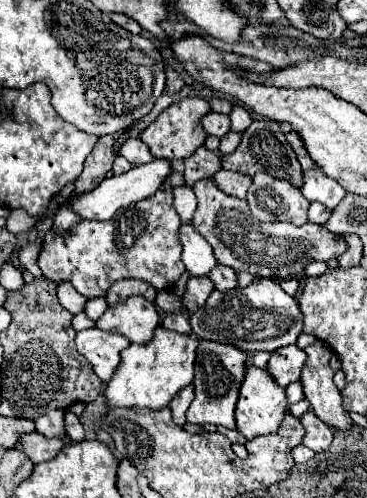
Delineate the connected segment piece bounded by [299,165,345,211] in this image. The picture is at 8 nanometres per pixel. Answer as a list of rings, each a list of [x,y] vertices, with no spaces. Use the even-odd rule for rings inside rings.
[[[315,165],[309,171],[303,171],[303,185],[299,189],[307,201],[319,201],[327,209],[335,209],[337,203],[345,197],[343,187],[335,181],[329,179],[319,165]]]

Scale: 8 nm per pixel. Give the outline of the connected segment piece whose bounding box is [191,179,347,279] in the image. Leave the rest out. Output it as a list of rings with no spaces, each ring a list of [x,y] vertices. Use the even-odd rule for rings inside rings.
[[[213,179],[197,181],[193,193],[197,197],[197,211],[191,223],[209,241],[215,259],[235,271],[271,279],[295,277],[301,275],[311,261],[329,261],[347,249],[347,243],[335,241],[335,233],[327,231],[323,225],[305,223],[297,227],[293,223],[261,223],[251,215],[245,199],[225,195]]]

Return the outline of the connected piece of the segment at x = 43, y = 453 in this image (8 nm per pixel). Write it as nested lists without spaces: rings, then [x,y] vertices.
[[[33,431],[29,435],[23,435],[21,437],[21,445],[23,445],[23,451],[27,453],[27,457],[33,461],[33,463],[41,463],[41,461],[47,461],[47,459],[53,459],[55,453],[59,453],[59,449],[63,445],[71,443],[71,439],[65,435],[65,437],[43,437],[41,433]]]

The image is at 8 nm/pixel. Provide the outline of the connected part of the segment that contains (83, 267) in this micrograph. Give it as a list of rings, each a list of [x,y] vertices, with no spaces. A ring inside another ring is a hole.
[[[161,187],[153,197],[119,209],[109,221],[79,221],[65,233],[47,231],[41,239],[37,265],[47,279],[69,281],[87,299],[105,297],[115,281],[129,277],[143,279],[155,289],[171,289],[185,271],[179,257],[179,225],[171,187]],[[143,221],[147,223],[145,231]]]

